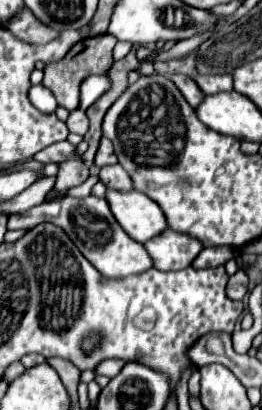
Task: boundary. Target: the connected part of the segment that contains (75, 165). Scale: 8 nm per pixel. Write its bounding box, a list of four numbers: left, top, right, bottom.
[34,142,88,190]

